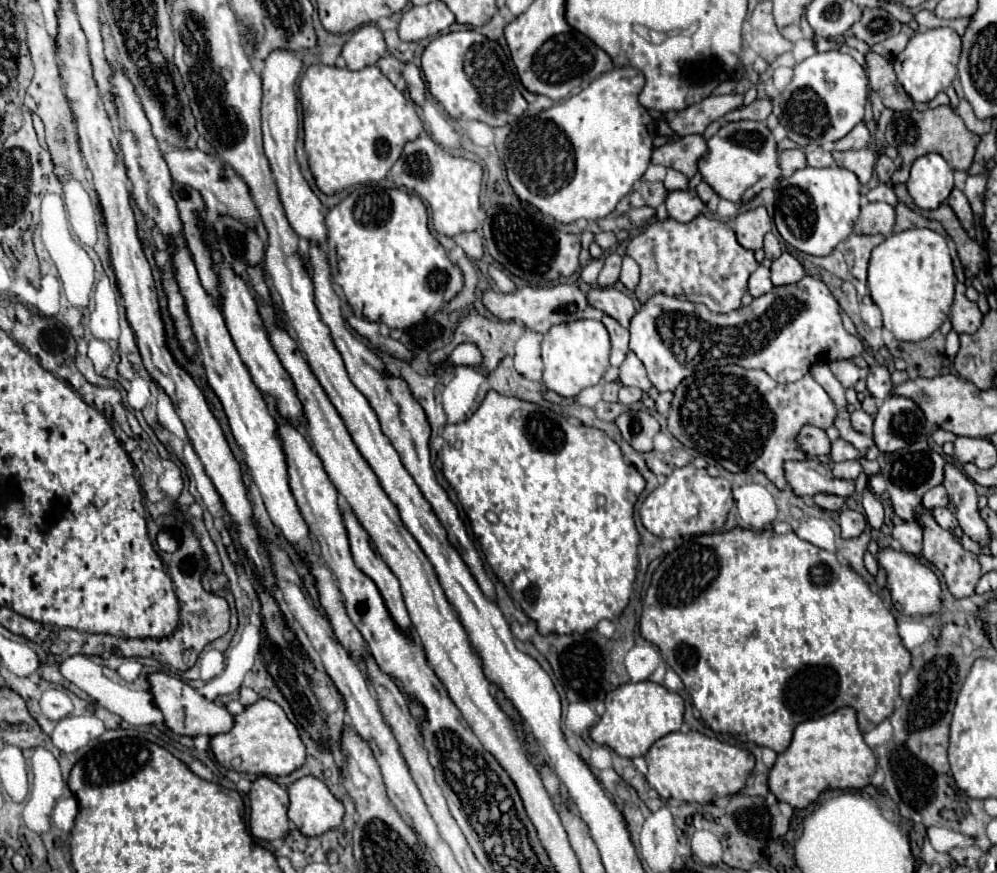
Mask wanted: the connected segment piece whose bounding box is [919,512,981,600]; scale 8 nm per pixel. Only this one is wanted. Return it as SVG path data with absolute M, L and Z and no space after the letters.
M923 512L919 516L919 524L923 524L923 558L927 562L931 562L945 578L945 584L949 588L949 592L961 600L967 598L975 592L975 584L981 578L981 570L979 570L979 562L975 558L973 552L967 552L959 542L955 542L953 534L949 530L943 530L929 512Z

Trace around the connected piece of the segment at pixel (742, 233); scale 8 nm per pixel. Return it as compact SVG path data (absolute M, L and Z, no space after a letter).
M765 206L747 210L733 220L733 230L737 240L747 250L759 250L763 246L763 236L773 228L773 222Z

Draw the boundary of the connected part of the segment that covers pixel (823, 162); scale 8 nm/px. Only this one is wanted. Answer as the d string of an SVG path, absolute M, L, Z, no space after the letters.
M817 146L817 148L813 148L813 150L807 150L805 156L807 156L807 164L809 164L809 166L823 168L823 166L833 166L833 164L835 164L833 158L831 158L831 152L825 150L825 148L821 148L821 146Z

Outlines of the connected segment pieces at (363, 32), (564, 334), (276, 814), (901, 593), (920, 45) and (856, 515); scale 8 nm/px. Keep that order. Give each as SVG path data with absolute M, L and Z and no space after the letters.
M375 24L361 26L343 46L343 58L349 70L361 70L365 66L377 64L383 54L387 54L387 44L383 32Z
M575 320L553 326L541 344L543 356L543 384L545 388L557 392L563 398L577 396L583 388L601 382L605 370L609 368L609 334L599 320Z
M259 776L249 792L251 800L251 834L259 840L279 840L289 832L289 798L287 792L271 778Z
M881 548L875 554L875 560L877 560L879 568L885 570L885 574L887 574L887 584L889 584L889 592L891 592L895 610L899 610L901 614L907 614L907 616L933 614L933 612L939 610L941 586L939 586L939 580L931 572L929 566L921 564L915 556L899 552L899 550L893 550L893 548Z
M931 28L925 32L917 32L909 40L907 48L895 58L895 74L899 84L915 102L931 102L957 76L959 50L961 38L953 28Z
M843 510L841 516L839 516L839 526L841 526L841 536L843 538L857 538L863 534L865 526L867 526L867 520L861 512L855 512L855 510Z

